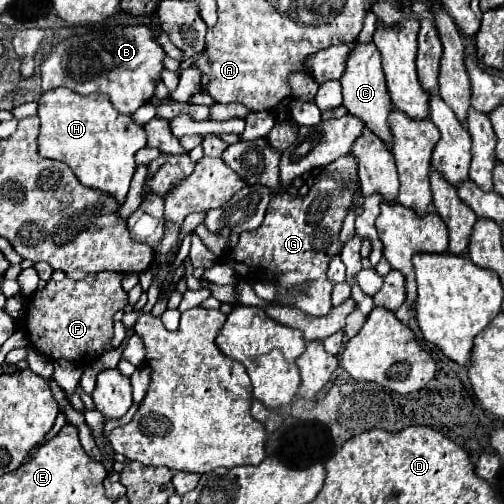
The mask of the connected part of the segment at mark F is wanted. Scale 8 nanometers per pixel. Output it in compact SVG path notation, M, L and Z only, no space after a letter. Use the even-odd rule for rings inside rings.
M88 274L82 280L50 280L42 290L36 290L26 306L28 340L50 360L70 360L88 364L104 354L114 336L114 314L124 308L126 292L120 284L122 274Z

